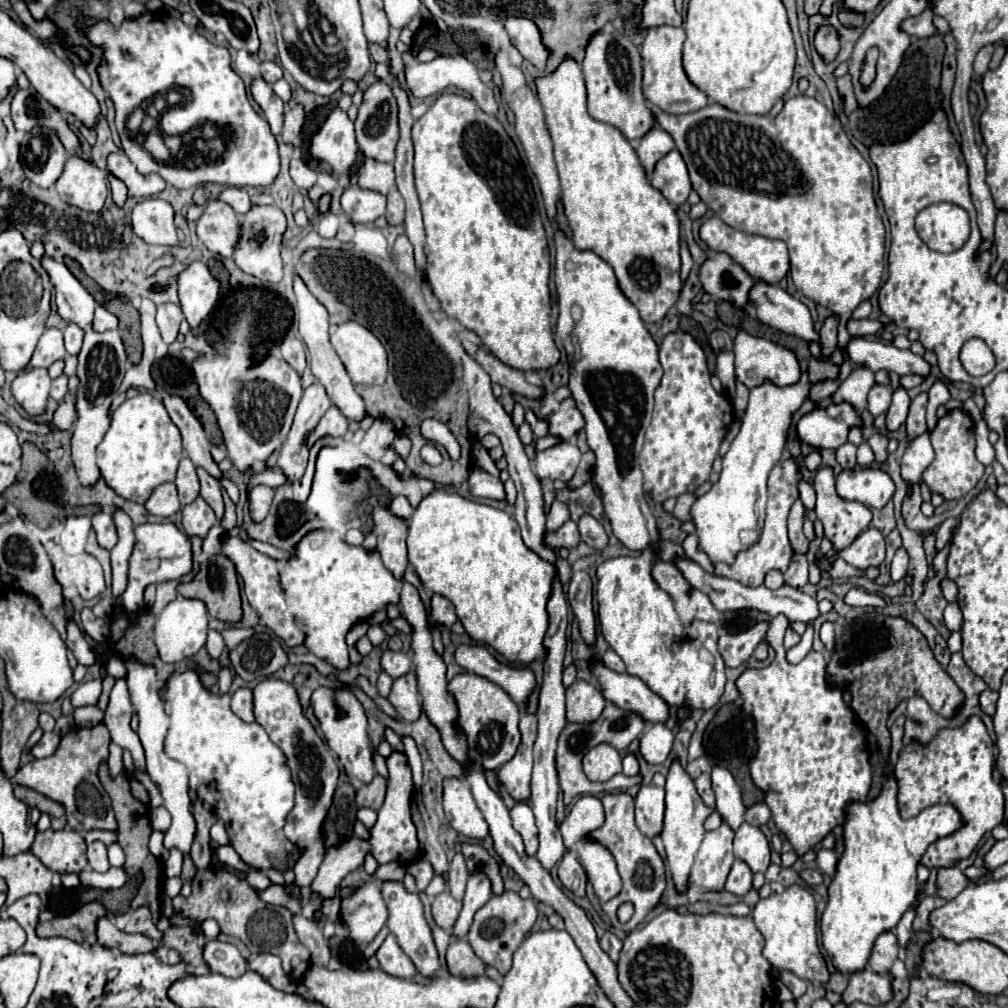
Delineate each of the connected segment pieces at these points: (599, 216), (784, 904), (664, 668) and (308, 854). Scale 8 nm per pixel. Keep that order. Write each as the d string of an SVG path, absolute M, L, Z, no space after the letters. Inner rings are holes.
M566 59L552 75L536 79L536 87L554 143L564 213L576 249L588 249L612 265L618 287L636 305L644 323L660 321L678 301L682 289L680 221L676 211L648 183L636 151L622 133L588 115L584 77L576 61Z
M790 885L784 893L776 895L772 893L768 899L760 899L752 911L752 919L758 927L758 931L764 935L764 957L778 969L792 971L800 979L808 981L820 981L828 983L830 973L826 967L826 961L818 947L816 937L816 903L810 891Z
M649 547L642 551L640 557L614 557L614 559L604 561L598 567L596 601L598 601L598 621L600 621L602 635L608 641L608 645L626 663L626 673L640 677L668 705L706 711L720 701L724 693L724 683L726 683L726 675L724 675L726 665L716 647L718 629L712 623L696 623L698 637L696 639L688 637L688 627L680 621L680 615L676 613L676 607L672 605L672 597L668 597L668 593L662 591L650 575L652 561L654 561L654 553Z
M274 677L260 681L254 687L254 717L256 723L266 729L272 743L282 749L292 773L292 781L296 785L296 803L288 813L288 821L282 831L290 841L296 841L296 845L304 845L304 857L300 857L300 861L296 861L294 865L296 883L304 887L314 881L324 859L324 849L320 849L320 821L324 821L324 813L328 813L328 805L332 805L340 769L326 743L318 737L308 717L304 717L294 685L288 685L286 681Z

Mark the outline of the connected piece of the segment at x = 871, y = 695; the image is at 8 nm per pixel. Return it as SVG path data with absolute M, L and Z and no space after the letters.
M880 611L864 613L842 629L842 633L836 637L832 657L826 663L826 681L830 687L846 687L850 691L852 709L866 729L876 737L880 759L884 763L888 761L892 743L886 721L900 701L914 697L916 691L926 691L928 705L932 705L932 709L942 717L950 717L964 701L962 691L936 661L926 637L906 619L890 617Z

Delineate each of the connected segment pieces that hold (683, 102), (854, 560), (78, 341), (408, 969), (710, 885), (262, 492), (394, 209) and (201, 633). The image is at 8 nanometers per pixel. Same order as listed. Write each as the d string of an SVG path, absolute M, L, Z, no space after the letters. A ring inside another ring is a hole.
M654 27L648 31L642 43L642 65L644 65L644 97L650 105L666 111L666 113L690 113L708 105L708 97L696 85L690 83L684 67L682 67L682 45L684 45L684 29L682 27Z
M868 527L864 533L860 533L856 537L856 541L848 549L840 551L838 555L844 561L848 561L850 565L854 565L854 567L864 571L870 565L878 567L884 561L884 551L886 549L884 549L882 533L878 529L874 529L874 527Z
M70 323L70 325L66 327L66 331L64 331L64 343L66 343L66 351L68 351L70 355L76 355L76 353L80 351L80 347L82 347L82 337L84 337L84 331L82 331L78 325Z
M390 933L386 937L386 941L382 943L382 947L376 953L378 961L380 961L380 969L384 969L386 973L392 973L394 977L400 979L412 979L416 975L416 967L410 961L410 957L400 949L396 937Z
M722 823L714 831L704 833L704 841L696 853L690 879L706 891L724 891L726 877L734 863L732 855L734 831Z
M256 485L250 491L250 515L254 523L260 523L268 515L272 497L274 497L274 491L272 487L266 487L266 485Z
M390 189L390 193L388 193L386 221L388 221L388 225L402 225L404 223L404 199L400 197L398 189Z
M184 597L170 601L164 607L164 611L158 615L154 633L156 633L156 647L158 647L160 659L164 663L180 663L192 655L196 655L206 643L206 633L208 633L206 605L198 599L184 599Z

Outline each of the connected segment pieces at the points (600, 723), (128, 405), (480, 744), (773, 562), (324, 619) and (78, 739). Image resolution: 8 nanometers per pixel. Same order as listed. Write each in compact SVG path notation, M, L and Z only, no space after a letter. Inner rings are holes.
M608 703L604 713L600 715L598 721L594 723L588 723L588 725L578 725L578 723L568 723L560 737L558 737L558 747L556 747L556 769L558 769L558 779L560 779L560 787L564 791L564 803L568 805L576 795L582 795L582 793L600 793L611 792L614 790L626 790L627 788L640 784L642 779L639 775L633 777L627 777L623 773L619 773L612 777L609 781L604 783L590 783L582 771L582 757L596 745L600 743L608 743L608 745L614 745L614 749L618 751L624 751L638 735L640 731L644 729L644 721L636 715L636 713L630 713L626 711L624 715L624 709Z
M138 393L126 399L114 413L104 439L96 449L102 479L124 499L144 503L154 487L174 481L178 463L182 459L180 431L170 421L162 401L150 393Z
M474 673L456 675L448 683L448 691L452 693L458 705L456 725L458 729L462 729L468 741L468 759L476 761L476 765L480 765L486 771L498 769L500 765L508 763L520 745L520 731L518 731L520 711L508 697L508 693L500 689L496 683Z
M786 459L786 461L780 461L772 471L770 471L770 477L768 477L768 507L766 507L766 523L764 523L764 529L762 529L762 535L760 535L760 541L756 545L752 545L750 549L738 553L736 561L732 565L726 565L726 563L716 563L716 575L720 577L728 577L728 579L734 579L742 585L748 585L748 587L758 587L764 583L764 575L772 569L778 569L778 571L786 571L792 557L794 557L794 551L790 547L790 539L788 539L788 525L786 525L786 517L790 513L790 507L792 503L798 499L798 483L802 481L802 473L798 469L798 465L792 461L792 459Z
M334 531L308 533L302 539L302 553L284 563L280 583L290 611L306 633L304 645L336 669L346 669L350 663L344 641L348 629L386 607L386 603L396 605L402 589L402 581L396 581L382 565L378 551L368 553L364 547L346 545L342 535Z
M100 723L92 729L74 727L72 731L62 735L62 741L54 755L44 757L44 759L34 759L34 761L22 765L16 771L16 775L12 777L12 783L26 785L26 787L34 789L36 793L42 793L48 799L64 805L70 829L116 831L116 819L112 813L110 797L98 779L98 769L108 759L108 745L110 745L110 735L108 735L106 725ZM60 775L62 775L62 789L60 789Z

